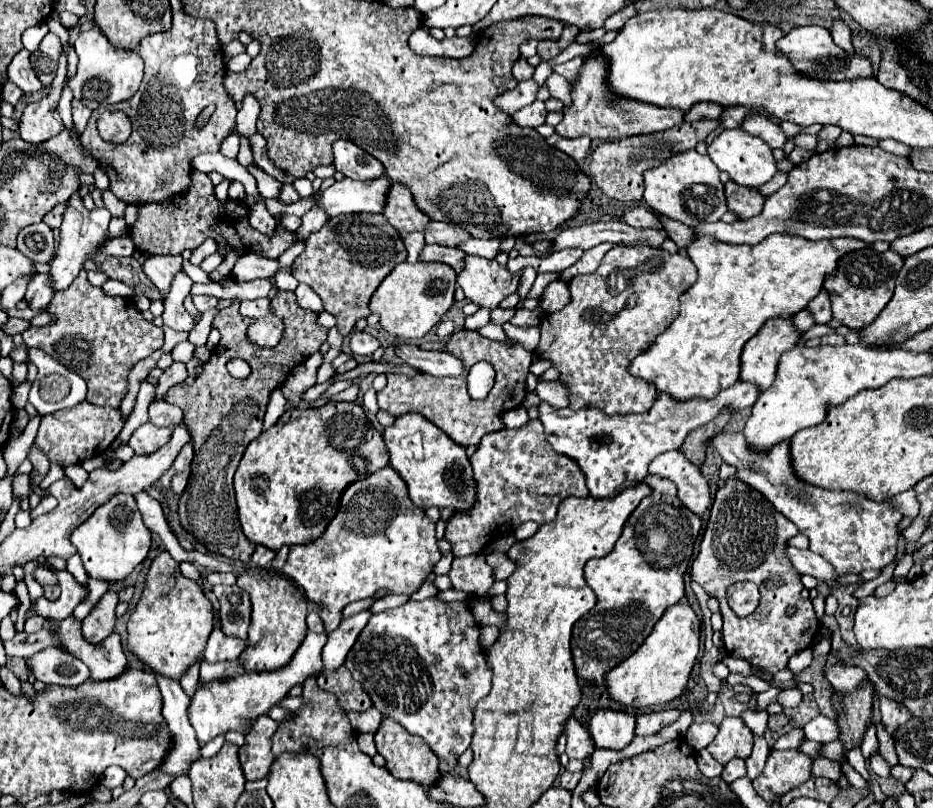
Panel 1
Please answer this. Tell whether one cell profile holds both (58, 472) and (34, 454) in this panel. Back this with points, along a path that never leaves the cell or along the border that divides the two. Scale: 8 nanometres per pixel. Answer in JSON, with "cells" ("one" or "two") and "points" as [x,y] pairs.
{"cells":"two","points":[[38,486],[39,483],[44,479],[46,474],[49,472],[50,463]]}

